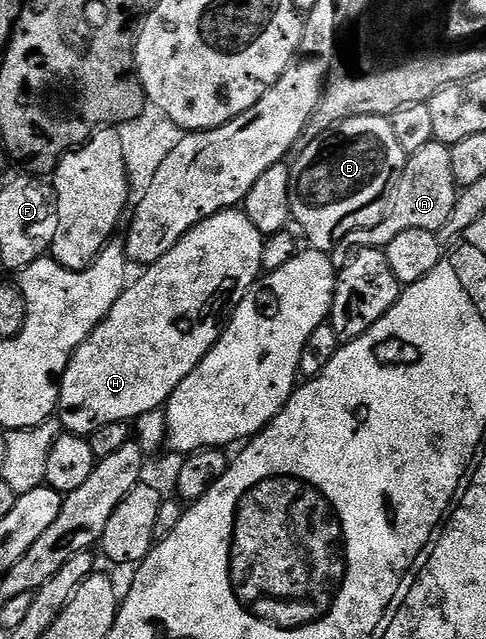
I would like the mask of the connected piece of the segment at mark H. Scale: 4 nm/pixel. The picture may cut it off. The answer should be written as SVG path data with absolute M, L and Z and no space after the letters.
M243 210L219 211L217 215L211 215L198 225L194 225L194 229L187 231L176 242L174 249L170 249L170 253L166 253L157 263L153 263L147 268L145 276L141 277L135 286L124 289L124 292L118 297L118 301L114 301L114 309L110 309L110 313L97 325L94 333L90 333L90 337L86 337L86 341L82 341L82 345L78 345L78 349L72 354L62 373L58 404L58 422L61 428L69 435L87 437L93 435L98 429L102 429L102 425L128 423L142 417L142 413L161 410L167 404L168 398L174 393L174 389L178 389L178 385L182 385L182 381L186 381L186 377L190 377L190 373L194 373L194 369L204 360L206 353L210 353L210 349L220 340L222 324L229 312L235 308L236 304L243 301L248 290L261 278L262 245L265 238L266 236L262 232L254 229L250 217L245 215Z

